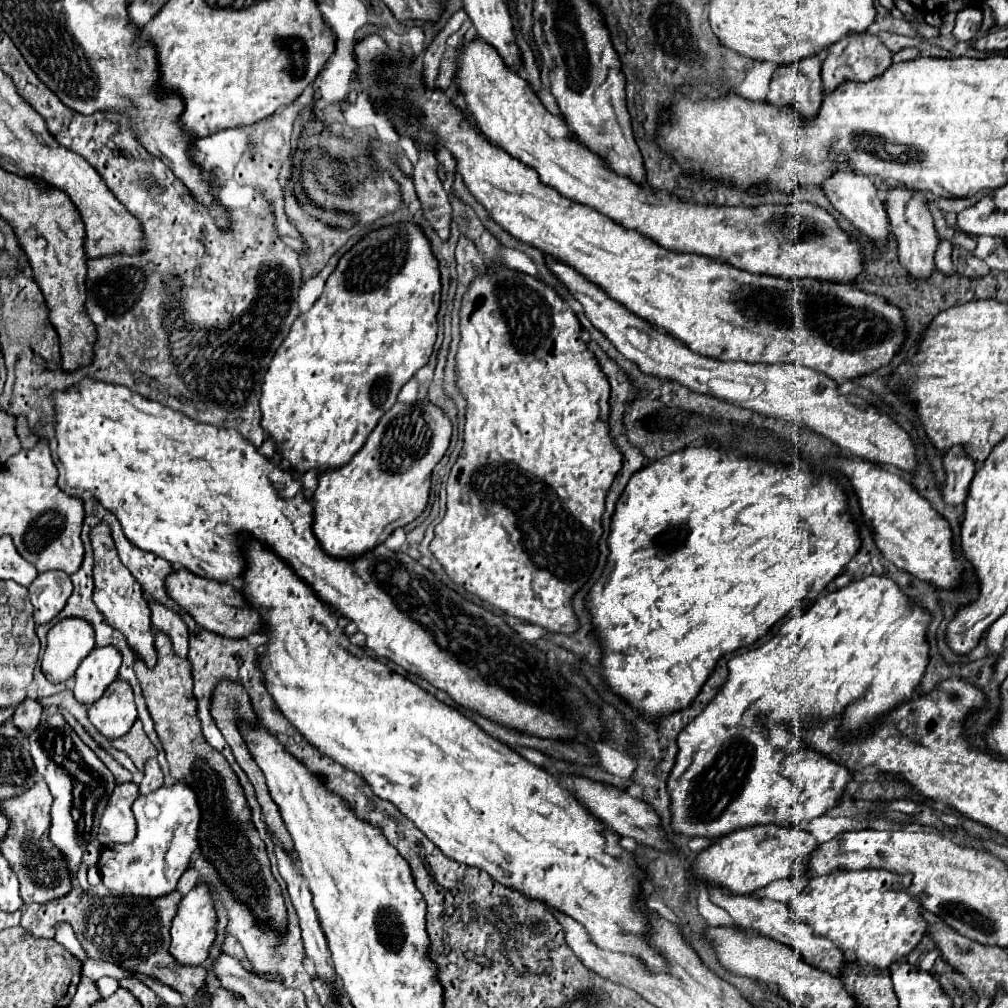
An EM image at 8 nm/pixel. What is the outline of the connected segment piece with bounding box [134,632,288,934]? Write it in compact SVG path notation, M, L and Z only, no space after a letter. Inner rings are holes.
M158 632L154 634L156 634L154 644L158 652L158 664L154 666L154 670L150 670L142 660L138 660L134 664L134 672L140 680L148 712L156 724L156 734L166 752L172 778L176 782L190 786L198 798L202 810L202 822L198 828L200 850L216 868L224 886L234 894L234 898L248 906L258 926L284 934L288 928L288 914L282 890L272 876L266 846L252 824L250 816L252 810L246 802L244 790L226 758L218 754L218 750L214 750L202 734L202 722L198 718L198 702L192 692L194 690L192 664L174 654L170 640L164 634Z

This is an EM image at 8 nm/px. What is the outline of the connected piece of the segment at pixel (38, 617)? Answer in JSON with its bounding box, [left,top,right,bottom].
[28,572,72,622]

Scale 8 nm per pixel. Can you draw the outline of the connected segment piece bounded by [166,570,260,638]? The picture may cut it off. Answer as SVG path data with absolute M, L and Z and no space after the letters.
M176 570L166 578L166 592L182 610L190 612L190 616L206 630L212 630L226 638L246 638L252 632L260 632L260 614L248 610L248 606L242 606L242 596L228 582L208 580L188 570Z

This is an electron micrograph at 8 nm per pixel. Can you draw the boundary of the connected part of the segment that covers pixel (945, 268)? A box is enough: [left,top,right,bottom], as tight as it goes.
[936,242,956,274]

